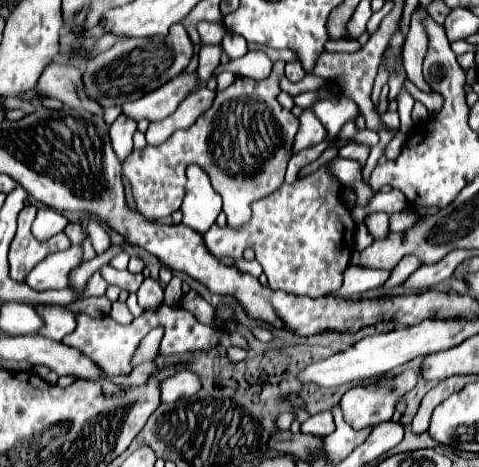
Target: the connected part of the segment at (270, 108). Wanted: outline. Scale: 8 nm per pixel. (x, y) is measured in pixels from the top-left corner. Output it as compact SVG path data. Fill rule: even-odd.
M276 61L272 67L270 77L266 79L248 79L248 77L236 77L230 87L224 91L216 91L216 97L212 101L212 107L204 111L194 125L188 129L174 131L162 145L150 147L146 145L144 149L134 149L128 159L122 163L122 175L130 181L132 185L132 195L136 201L136 211L142 213L148 221L156 221L160 217L172 215L184 199L186 193L186 167L190 163L198 163L212 181L214 191L222 197L222 211L228 217L230 227L240 227L240 223L248 221L250 215L250 203L270 195L274 189L278 189L284 183L286 175L286 163L292 157L292 139L296 135L298 119L286 111L278 103L278 93L280 93L280 79L284 77L284 61Z

